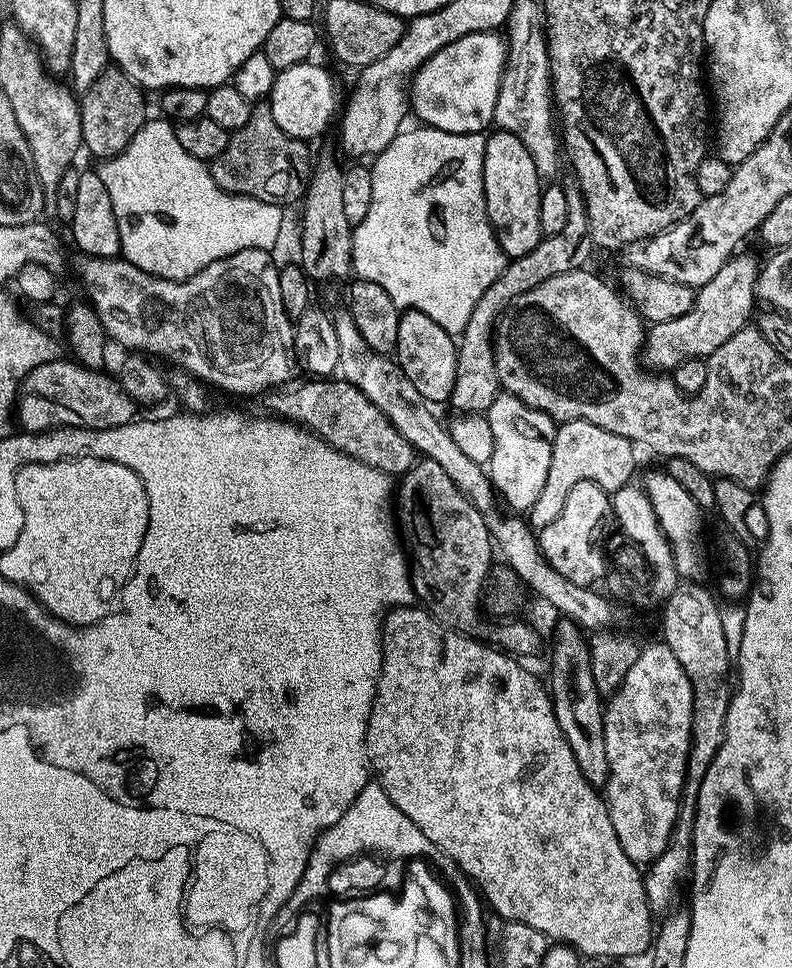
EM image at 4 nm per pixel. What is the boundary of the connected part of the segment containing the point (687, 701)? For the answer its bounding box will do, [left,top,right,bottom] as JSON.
[602,662,694,866]

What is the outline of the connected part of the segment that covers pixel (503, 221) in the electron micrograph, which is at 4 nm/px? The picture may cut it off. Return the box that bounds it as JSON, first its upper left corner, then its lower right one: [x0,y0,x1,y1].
[484,131,542,257]

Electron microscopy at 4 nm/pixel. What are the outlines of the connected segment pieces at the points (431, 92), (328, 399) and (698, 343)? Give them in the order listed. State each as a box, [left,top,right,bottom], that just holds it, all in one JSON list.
[[410,31,506,134],[267,378,414,474],[642,255,762,374]]

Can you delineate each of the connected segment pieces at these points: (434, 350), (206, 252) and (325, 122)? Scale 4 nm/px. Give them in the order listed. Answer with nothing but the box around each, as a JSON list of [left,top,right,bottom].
[[394,308,457,405],[98,119,281,281],[270,62,338,142]]

